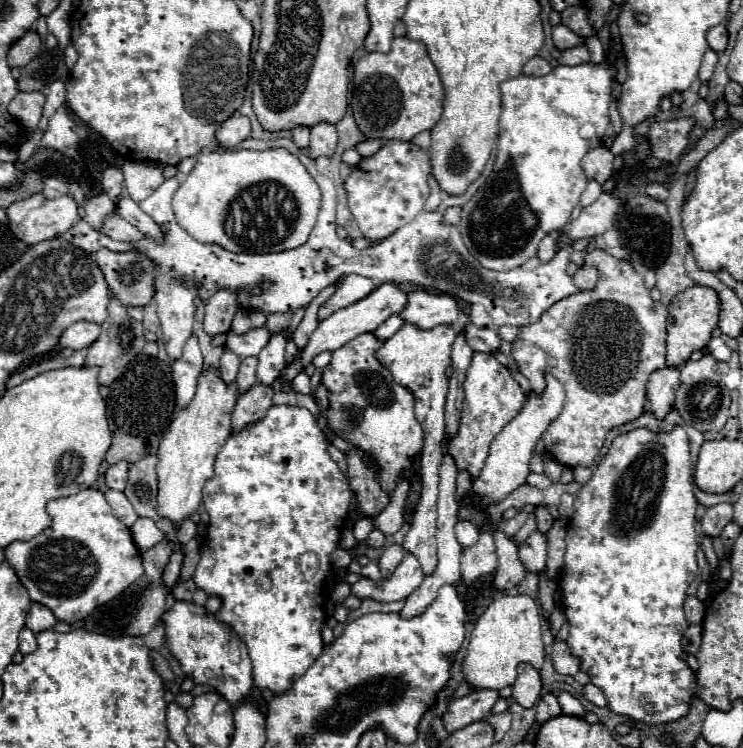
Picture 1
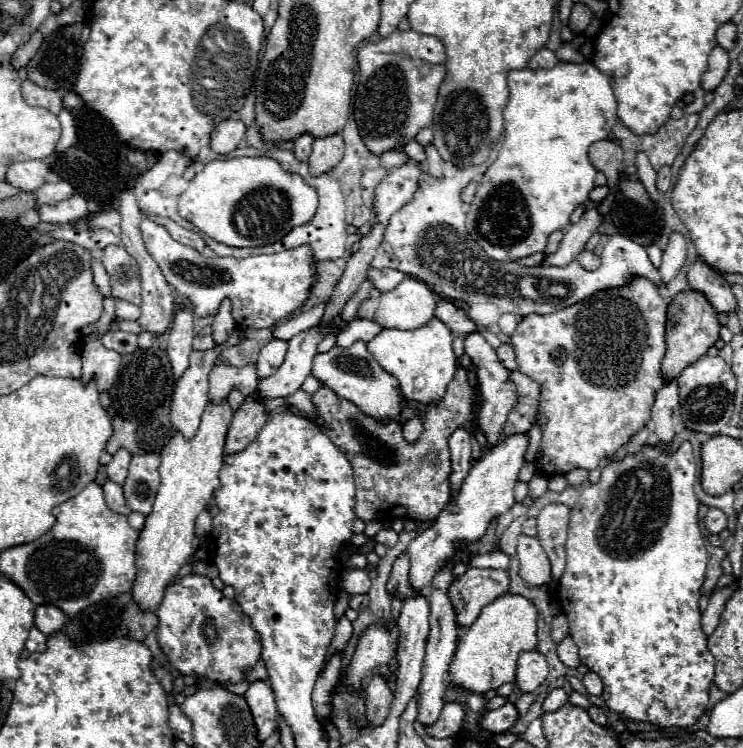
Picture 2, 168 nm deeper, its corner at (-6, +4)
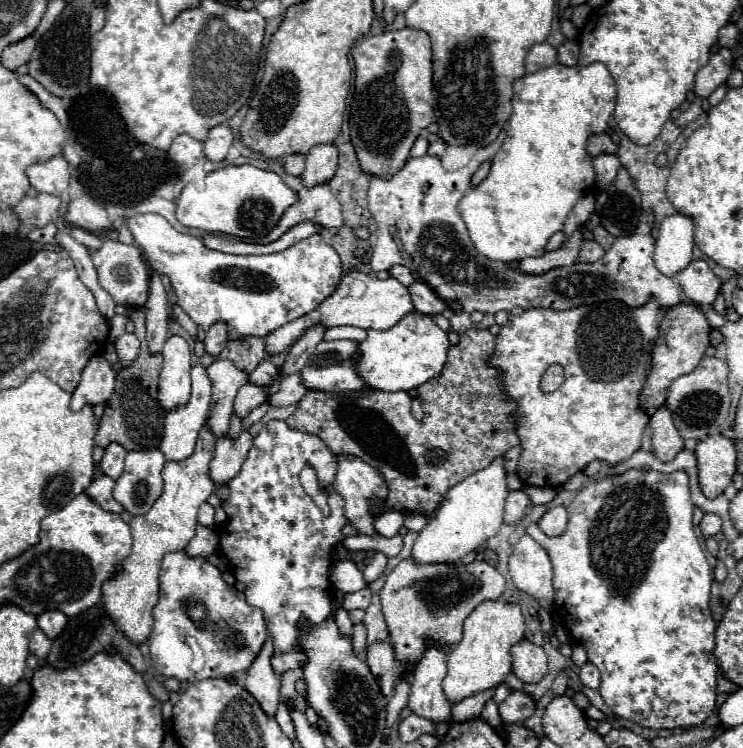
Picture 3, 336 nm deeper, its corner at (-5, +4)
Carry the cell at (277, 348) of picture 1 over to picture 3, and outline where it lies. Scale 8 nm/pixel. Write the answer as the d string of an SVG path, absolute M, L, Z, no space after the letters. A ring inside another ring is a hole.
M263 360L263 362L249 374L249 380L251 380L253 384L259 384L259 386L271 384L275 372L277 372L277 366L275 366L271 360Z

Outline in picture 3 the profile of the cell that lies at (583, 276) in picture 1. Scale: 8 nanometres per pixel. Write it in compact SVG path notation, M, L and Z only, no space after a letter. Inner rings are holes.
M585 240L583 246L581 246L581 252L579 252L579 262L595 262L603 256L603 248L597 244L597 242L591 242L591 240Z

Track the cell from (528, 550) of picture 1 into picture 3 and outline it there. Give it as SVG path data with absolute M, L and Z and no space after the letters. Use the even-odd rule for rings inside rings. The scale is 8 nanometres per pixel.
M525 534L517 542L509 558L509 572L521 592L535 596L545 610L553 608L553 566L545 548L531 536Z

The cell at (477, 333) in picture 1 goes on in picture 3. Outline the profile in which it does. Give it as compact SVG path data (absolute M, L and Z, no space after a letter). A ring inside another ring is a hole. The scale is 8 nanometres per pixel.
M415 282L409 286L409 292L411 292L411 298L413 298L413 304L415 304L415 310L421 312L421 314L427 314L427 316L437 316L437 314L443 314L447 310L445 302L433 292L431 286L427 286L425 282Z

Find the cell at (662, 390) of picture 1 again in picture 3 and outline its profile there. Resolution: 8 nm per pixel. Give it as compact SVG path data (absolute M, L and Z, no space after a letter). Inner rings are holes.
M665 404L651 414L649 428L651 428L651 450L655 452L655 456L661 458L663 462L673 460L677 452L683 448L683 438L673 426L671 410Z

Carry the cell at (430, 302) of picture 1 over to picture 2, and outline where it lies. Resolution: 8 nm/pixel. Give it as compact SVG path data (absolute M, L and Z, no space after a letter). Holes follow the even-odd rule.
M408 276L390 292L380 292L380 290L374 288L370 292L370 296L358 306L356 318L366 318L366 320L372 320L372 322L378 322L382 328L414 330L414 328L420 328L422 324L426 324L434 316L436 302L438 302L438 296L424 282Z

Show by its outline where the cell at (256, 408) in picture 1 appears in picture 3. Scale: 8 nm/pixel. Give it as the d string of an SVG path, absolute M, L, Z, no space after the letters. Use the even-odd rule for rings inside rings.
M243 430L237 438L231 436L217 438L215 458L211 460L209 466L209 474L215 484L225 484L239 474L251 444L253 444L253 436L249 430Z

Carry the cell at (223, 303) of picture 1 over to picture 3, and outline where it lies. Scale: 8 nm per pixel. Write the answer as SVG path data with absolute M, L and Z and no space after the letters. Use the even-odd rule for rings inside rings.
M215 322L215 324L207 330L207 334L205 334L205 340L203 340L205 350L207 350L209 354L217 356L217 354L223 350L223 346L227 344L227 336L229 336L227 324L225 324L225 322Z

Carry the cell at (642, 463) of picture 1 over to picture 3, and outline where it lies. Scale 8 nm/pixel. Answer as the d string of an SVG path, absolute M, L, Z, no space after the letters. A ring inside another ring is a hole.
M625 470L623 474L615 476L605 476L599 482L591 482L583 486L573 502L567 506L569 512L569 524L567 532L563 536L543 536L537 524L527 526L527 534L535 538L549 554L551 564L553 564L553 586L555 586L555 610L557 616L563 624L563 628L569 632L571 638L579 640L587 652L589 662L593 662L599 672L601 672L601 696L605 704L613 710L613 714L637 722L645 728L693 728L699 726L707 720L707 716L715 708L715 698L717 698L717 660L711 654L715 646L715 620L711 618L709 610L709 588L713 582L711 568L707 564L707 558L703 554L703 548L699 544L699 538L693 528L693 502L691 502L691 492L689 492L689 476L687 472L679 470L673 474L661 474L655 470Z

